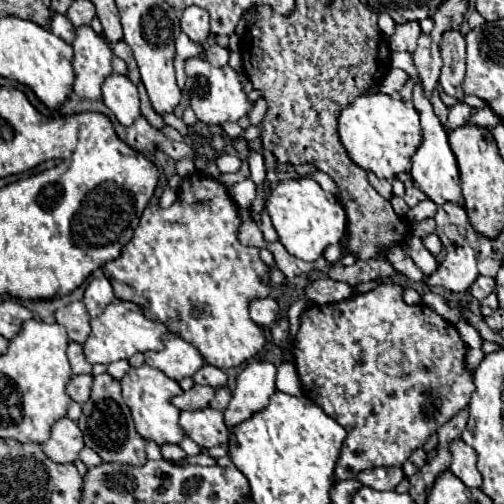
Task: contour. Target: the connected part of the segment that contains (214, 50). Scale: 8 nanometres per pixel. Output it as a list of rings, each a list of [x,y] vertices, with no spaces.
[[[214,45],[214,47],[206,49],[204,55],[206,55],[206,59],[208,59],[212,65],[216,65],[216,67],[228,65],[228,49],[224,49],[224,47],[220,47],[220,45]]]

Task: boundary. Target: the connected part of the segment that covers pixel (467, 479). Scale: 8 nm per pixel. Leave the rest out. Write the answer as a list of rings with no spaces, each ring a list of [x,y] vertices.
[[[456,439],[450,443],[450,453],[452,453],[452,465],[450,471],[466,485],[466,487],[480,487],[482,477],[476,469],[476,453],[466,445],[462,439]]]

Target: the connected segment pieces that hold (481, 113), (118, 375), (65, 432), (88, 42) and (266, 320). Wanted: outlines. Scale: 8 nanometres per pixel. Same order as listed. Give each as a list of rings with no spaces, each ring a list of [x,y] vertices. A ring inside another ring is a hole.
[[[484,107],[484,109],[478,109],[478,111],[472,115],[470,123],[480,125],[480,127],[488,127],[488,129],[490,129],[490,127],[498,125],[498,117],[496,117],[496,113],[494,113],[490,107]]]
[[[122,359],[122,361],[114,361],[114,363],[108,365],[108,373],[110,373],[114,379],[120,381],[120,379],[124,377],[124,373],[128,371],[128,367],[130,367],[130,365],[128,365],[128,361],[124,361],[124,359]]]
[[[62,417],[62,421],[56,421],[52,425],[48,441],[40,447],[52,461],[72,463],[78,457],[78,451],[84,447],[84,441],[78,425],[72,419]]]
[[[82,25],[74,29],[74,41],[72,41],[74,57],[74,93],[80,99],[102,99],[102,83],[112,73],[112,51],[108,43],[98,37],[92,27]]]
[[[264,297],[264,299],[250,301],[250,317],[260,327],[266,327],[266,325],[274,323],[276,317],[278,317],[278,303],[276,303],[276,299]]]

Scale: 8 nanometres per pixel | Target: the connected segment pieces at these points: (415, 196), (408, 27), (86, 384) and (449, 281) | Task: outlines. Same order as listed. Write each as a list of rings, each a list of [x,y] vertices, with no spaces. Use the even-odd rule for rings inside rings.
[[[408,187],[408,189],[406,189],[404,201],[408,203],[408,207],[414,207],[416,203],[420,203],[420,201],[424,201],[424,199],[426,199],[426,195],[424,195],[418,187]]]
[[[418,21],[396,25],[394,35],[388,39],[390,41],[390,49],[392,51],[408,51],[408,53],[412,53],[416,49],[416,39],[420,37],[420,33],[422,31],[420,31]]]
[[[74,375],[66,385],[66,393],[72,401],[84,403],[90,397],[90,385],[92,385],[92,375]]]
[[[454,247],[448,251],[438,271],[426,279],[428,286],[440,286],[450,291],[468,291],[478,279],[478,257],[470,247]]]

